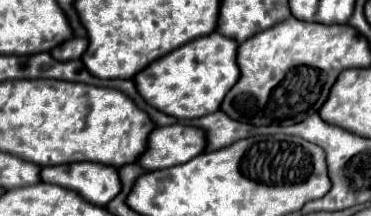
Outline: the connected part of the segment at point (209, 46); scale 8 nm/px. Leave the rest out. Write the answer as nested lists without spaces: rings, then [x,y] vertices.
[[[209,33],[159,57],[159,61],[147,65],[147,69],[143,69],[143,73],[139,73],[133,81],[139,95],[157,111],[177,119],[197,119],[215,113],[225,93],[237,83],[239,67],[235,51],[237,43],[233,39]]]

